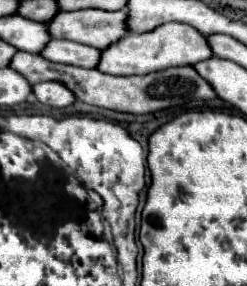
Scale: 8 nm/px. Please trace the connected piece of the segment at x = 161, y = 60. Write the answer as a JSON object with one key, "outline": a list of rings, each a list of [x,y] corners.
{"outline":[[[166,23],[146,33],[126,33],[124,37],[120,37],[120,41],[114,41],[100,51],[96,69],[110,75],[136,75],[166,69],[172,65],[194,65],[196,61],[204,61],[208,57],[212,57],[212,49],[208,49],[202,33],[196,33],[196,29],[192,29],[190,25]]]}

